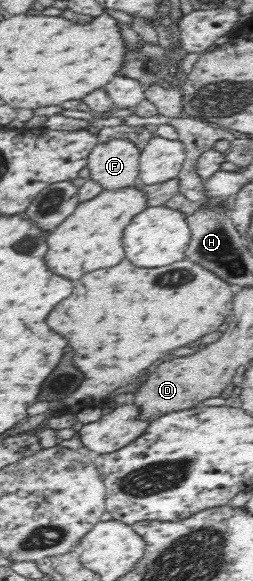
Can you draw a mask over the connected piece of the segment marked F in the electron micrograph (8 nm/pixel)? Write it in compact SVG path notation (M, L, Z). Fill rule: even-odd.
M128 139L96 144L87 158L89 176L104 190L136 187L139 183L140 151Z

